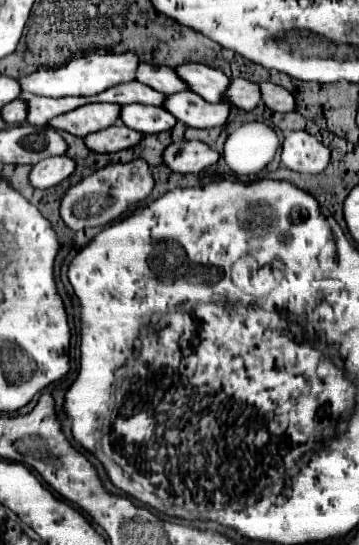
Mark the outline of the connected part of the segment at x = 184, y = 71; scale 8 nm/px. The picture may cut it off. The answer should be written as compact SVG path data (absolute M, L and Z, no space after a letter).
M185 63L185 65L179 65L175 71L189 85L191 91L199 93L209 103L223 101L223 93L231 83L231 79L223 71L201 63Z

